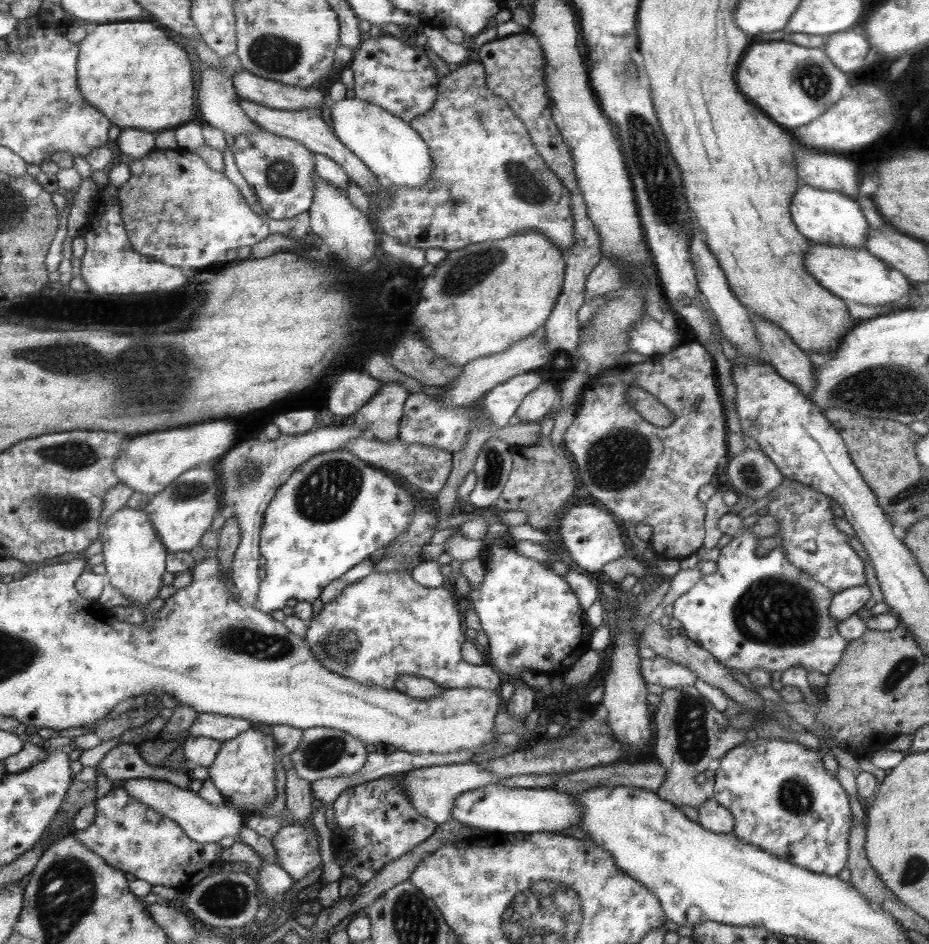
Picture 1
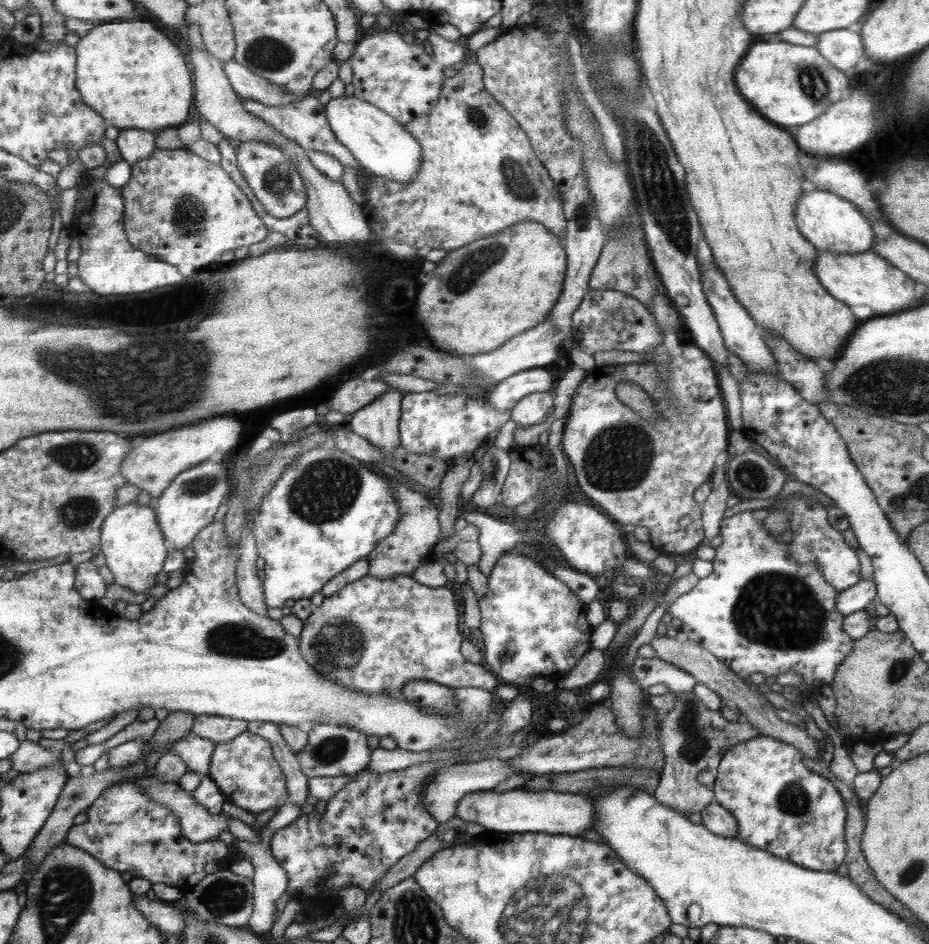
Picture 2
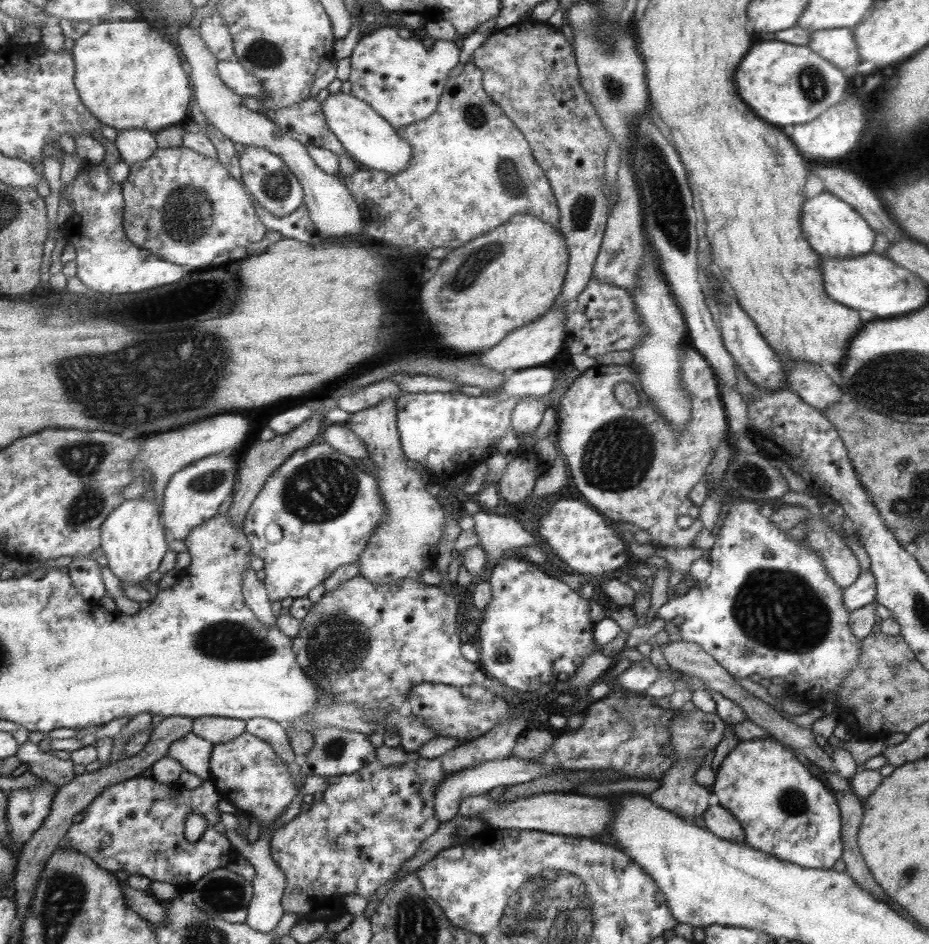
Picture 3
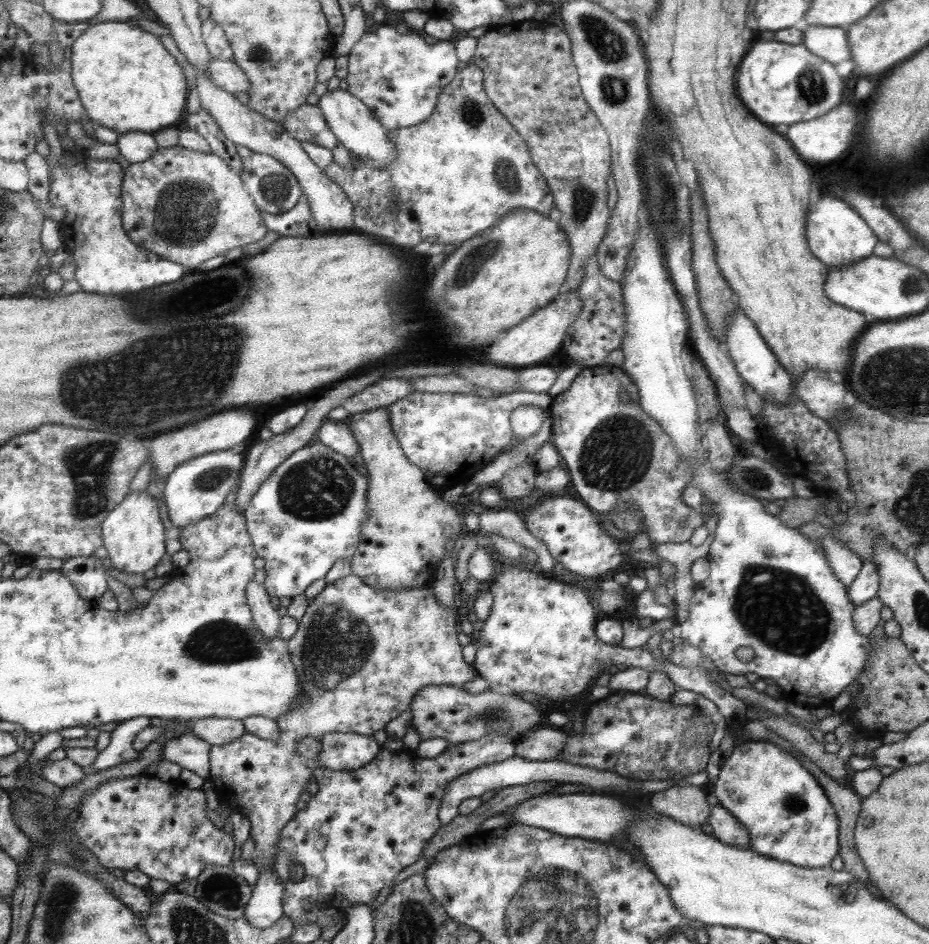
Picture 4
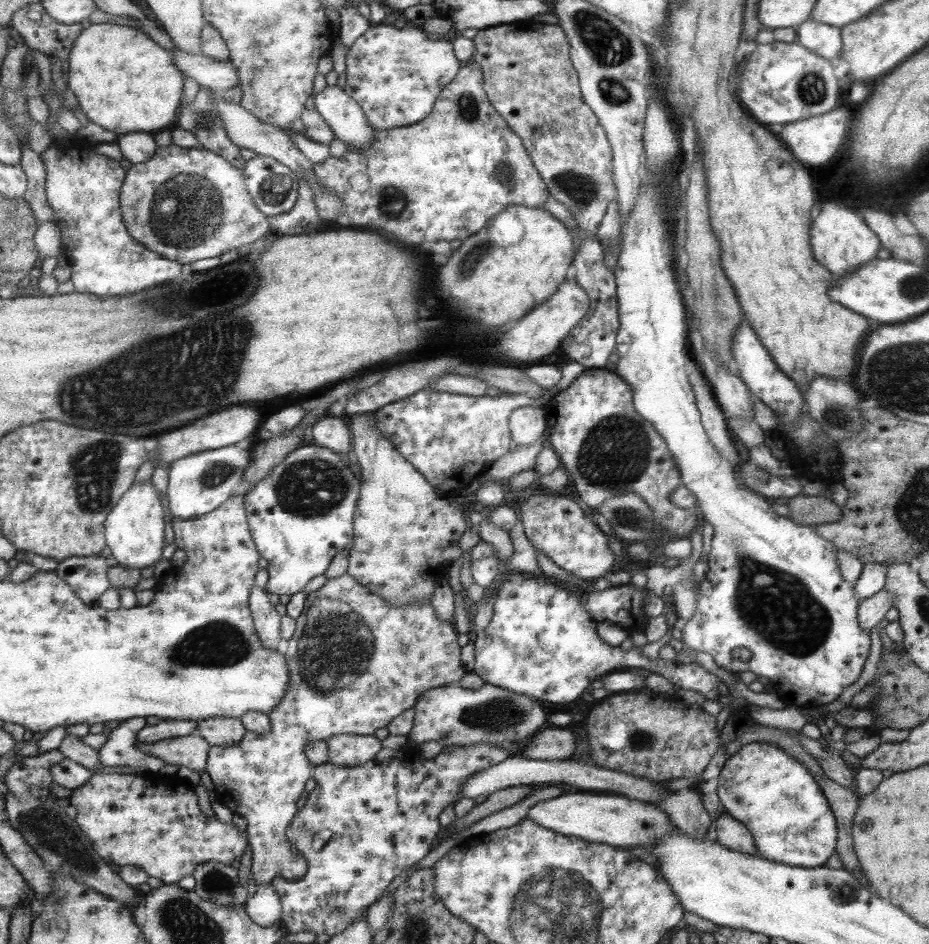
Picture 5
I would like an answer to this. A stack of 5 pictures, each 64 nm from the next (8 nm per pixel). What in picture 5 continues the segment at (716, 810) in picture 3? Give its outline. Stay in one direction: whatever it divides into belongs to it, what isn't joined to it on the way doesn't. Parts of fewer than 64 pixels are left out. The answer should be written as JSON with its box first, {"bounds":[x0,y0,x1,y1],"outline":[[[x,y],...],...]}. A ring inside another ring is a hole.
{"bounds":[713,814,759,855],"outline":[[[724,814],[713,823],[716,824],[718,841],[722,846],[744,854],[758,855],[759,847],[756,846],[754,835],[739,820]]]}

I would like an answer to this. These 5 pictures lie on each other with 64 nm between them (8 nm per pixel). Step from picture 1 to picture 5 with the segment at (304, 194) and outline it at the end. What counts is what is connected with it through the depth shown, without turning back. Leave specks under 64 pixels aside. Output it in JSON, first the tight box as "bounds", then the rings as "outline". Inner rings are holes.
{"bounds":[243,155,299,218],"outline":[[[256,155],[243,168],[255,205],[269,218],[290,212],[298,198],[299,175],[279,159]]]}

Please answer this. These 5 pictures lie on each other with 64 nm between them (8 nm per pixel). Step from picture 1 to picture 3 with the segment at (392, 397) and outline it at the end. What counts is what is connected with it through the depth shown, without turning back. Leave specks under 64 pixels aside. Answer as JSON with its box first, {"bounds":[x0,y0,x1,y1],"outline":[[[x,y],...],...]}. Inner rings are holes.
{"bounds":[346,399,446,584],"outline":[[[388,399],[380,405],[352,415],[346,422],[363,439],[367,450],[370,450],[370,460],[376,466],[376,478],[379,481],[379,496],[383,498],[383,506],[387,506],[386,521],[375,528],[375,532],[371,534],[371,541],[368,542],[368,548],[360,554],[357,561],[359,575],[376,584],[392,584],[404,580],[422,582],[423,572],[434,568],[434,564],[437,564],[436,558],[439,556],[436,552],[446,524],[444,506],[438,506],[438,498],[426,490],[427,484],[422,480],[420,473],[409,465],[406,454],[403,452],[398,429],[398,413],[399,406],[396,404],[396,399]]]}

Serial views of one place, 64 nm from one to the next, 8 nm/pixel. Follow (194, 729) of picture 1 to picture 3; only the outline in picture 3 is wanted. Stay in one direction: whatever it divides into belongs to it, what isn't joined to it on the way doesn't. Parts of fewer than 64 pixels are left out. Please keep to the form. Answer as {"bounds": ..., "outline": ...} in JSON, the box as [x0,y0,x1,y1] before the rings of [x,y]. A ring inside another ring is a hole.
{"bounds":[192,717,247,745],"outline":[[[202,717],[193,719],[192,726],[192,733],[214,745],[233,742],[247,732],[244,719]]]}

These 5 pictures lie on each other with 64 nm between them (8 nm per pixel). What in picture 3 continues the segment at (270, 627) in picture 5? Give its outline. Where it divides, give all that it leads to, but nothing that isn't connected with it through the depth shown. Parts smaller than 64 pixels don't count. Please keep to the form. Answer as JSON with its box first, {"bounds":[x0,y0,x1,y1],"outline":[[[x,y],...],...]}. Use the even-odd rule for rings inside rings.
{"bounds":[243,562,277,626],"outline":[[[250,562],[247,576],[244,576],[243,580],[243,597],[262,623],[266,623],[267,626],[277,626],[277,616],[270,607],[272,600],[267,595],[266,584],[256,577],[256,571],[250,568]]]}

